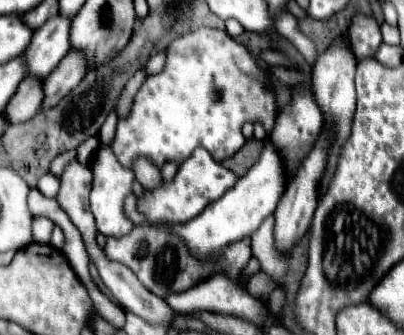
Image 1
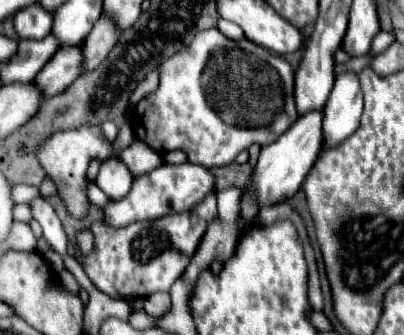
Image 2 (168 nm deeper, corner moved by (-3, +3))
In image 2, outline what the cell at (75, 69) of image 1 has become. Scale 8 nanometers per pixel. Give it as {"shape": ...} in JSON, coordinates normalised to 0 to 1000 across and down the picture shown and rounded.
{"shape":[[[250,48],[205,125],[205,155],[215,167],[210,209],[240,203],[240,191],[250,191],[265,173],[265,161],[280,149],[290,113],[295,113],[295,84],[285,60],[270,48]]]}

